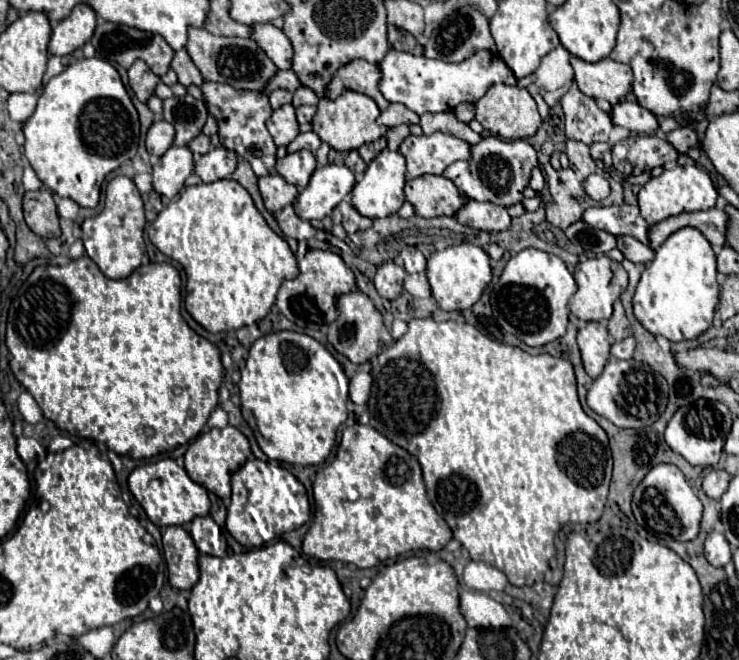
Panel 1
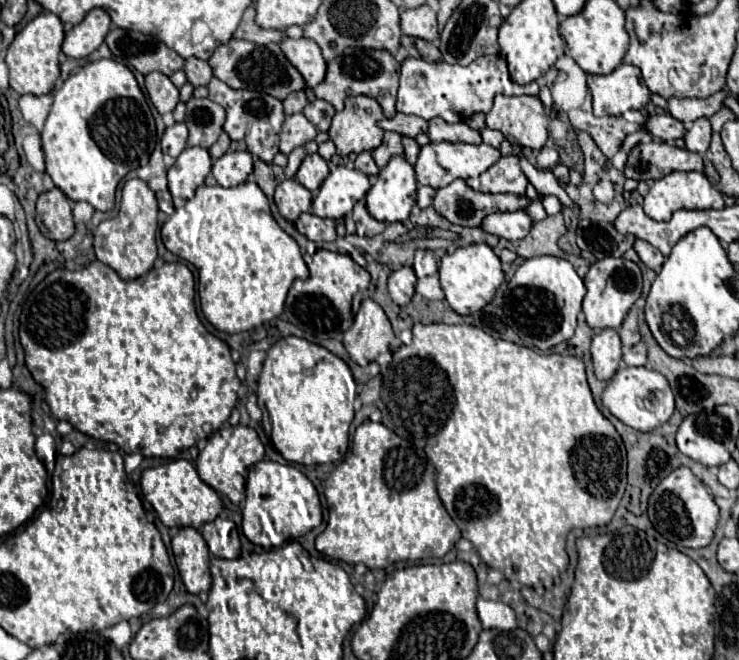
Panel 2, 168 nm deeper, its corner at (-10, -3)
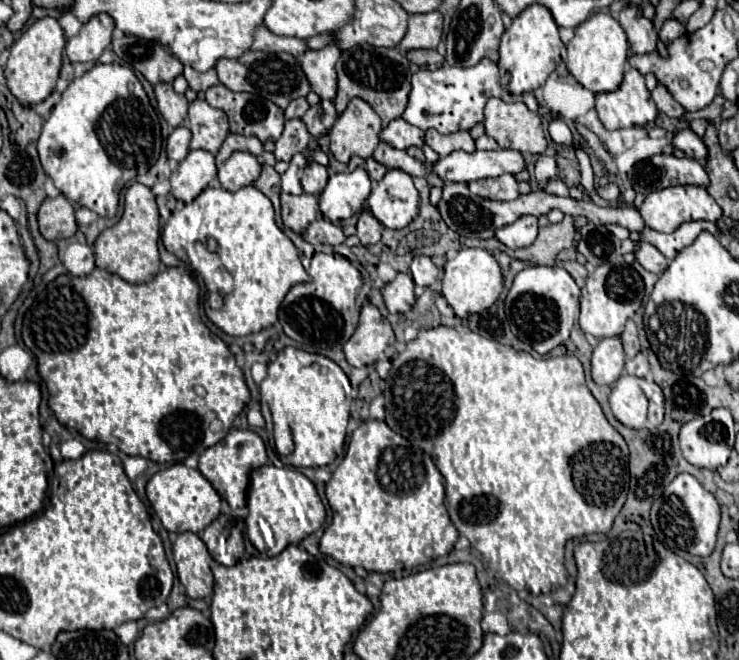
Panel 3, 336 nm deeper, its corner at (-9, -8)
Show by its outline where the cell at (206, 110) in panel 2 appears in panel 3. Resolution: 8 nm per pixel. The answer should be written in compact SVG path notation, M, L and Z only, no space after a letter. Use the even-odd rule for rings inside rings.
M194 100L188 108L188 120L192 132L190 148L202 148L216 154L228 134L226 114L222 110L210 108L206 100Z

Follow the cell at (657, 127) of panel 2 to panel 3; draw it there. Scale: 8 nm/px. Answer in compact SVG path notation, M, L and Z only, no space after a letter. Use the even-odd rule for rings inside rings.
M690 128L676 130L672 144L674 144L674 148L680 148L682 152L686 152L686 156L706 160L706 146L702 144L702 140Z

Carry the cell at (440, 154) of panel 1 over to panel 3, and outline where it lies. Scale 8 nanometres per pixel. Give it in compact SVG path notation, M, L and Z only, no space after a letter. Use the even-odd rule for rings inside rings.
M500 148L500 150L476 150L472 154L468 152L452 152L444 158L438 158L436 162L428 164L428 172L436 174L438 178L442 178L446 184L448 182L472 182L472 180L480 180L480 178L490 178L490 176L500 176L500 174L518 174L522 168L526 166L524 156L518 150L510 150L510 148Z

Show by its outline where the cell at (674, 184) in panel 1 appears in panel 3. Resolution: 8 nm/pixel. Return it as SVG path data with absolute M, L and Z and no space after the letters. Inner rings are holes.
M670 186L656 192L650 192L640 206L640 216L646 226L658 230L658 232L674 232L682 220L710 220L716 222L722 216L722 208L716 204L716 200L706 192L704 186Z

